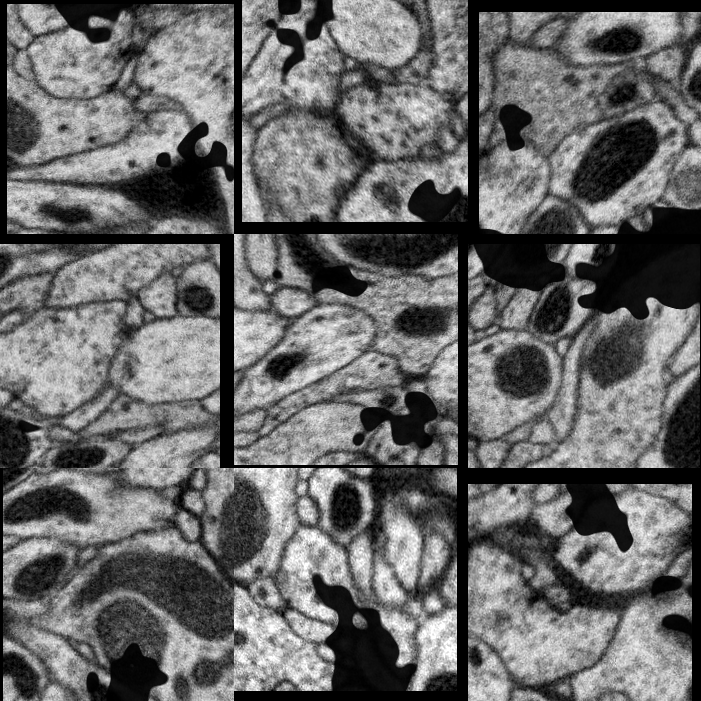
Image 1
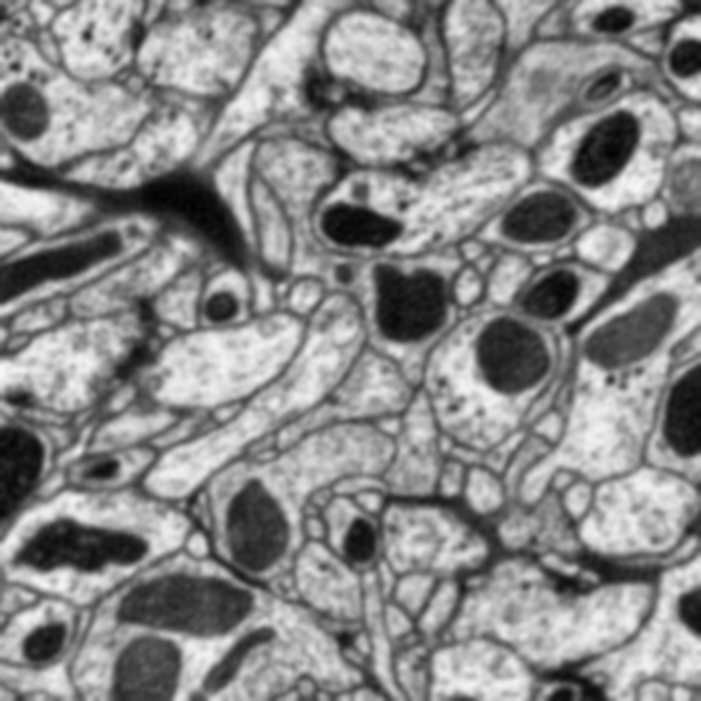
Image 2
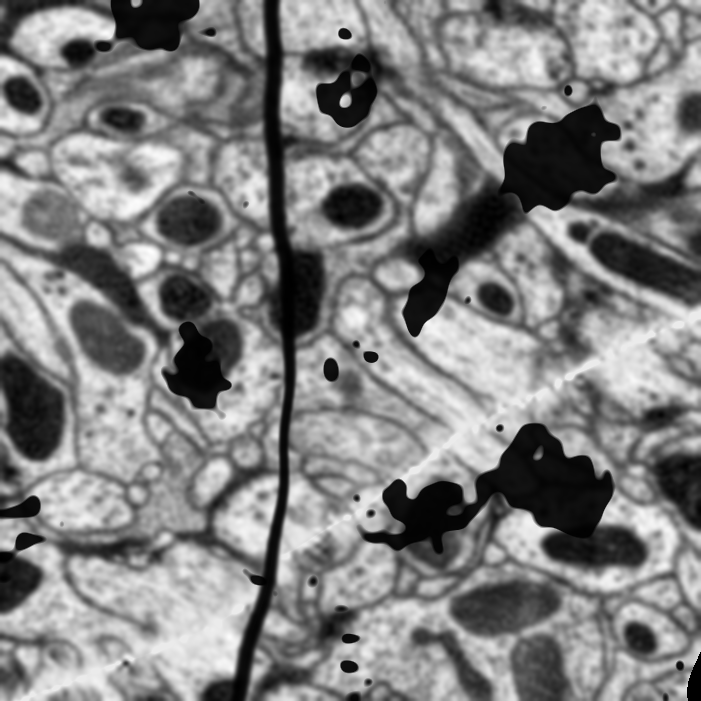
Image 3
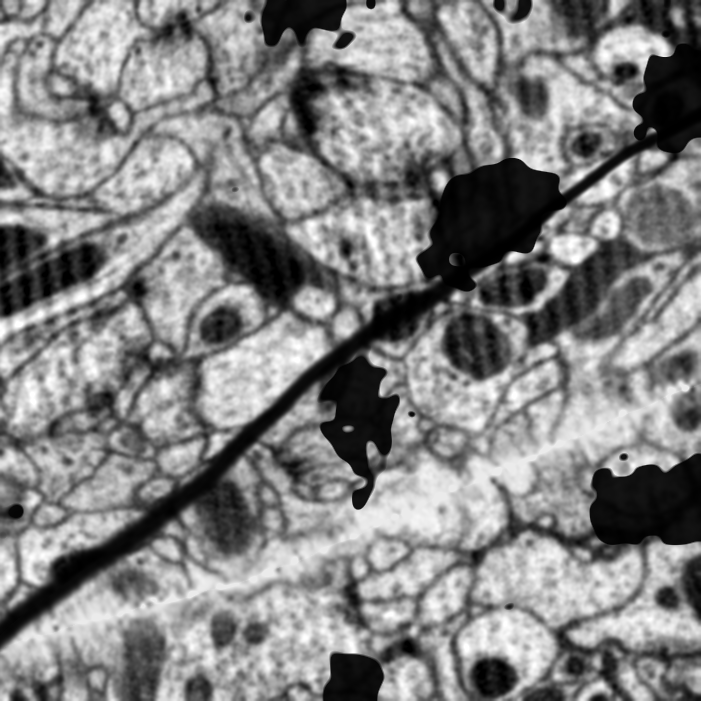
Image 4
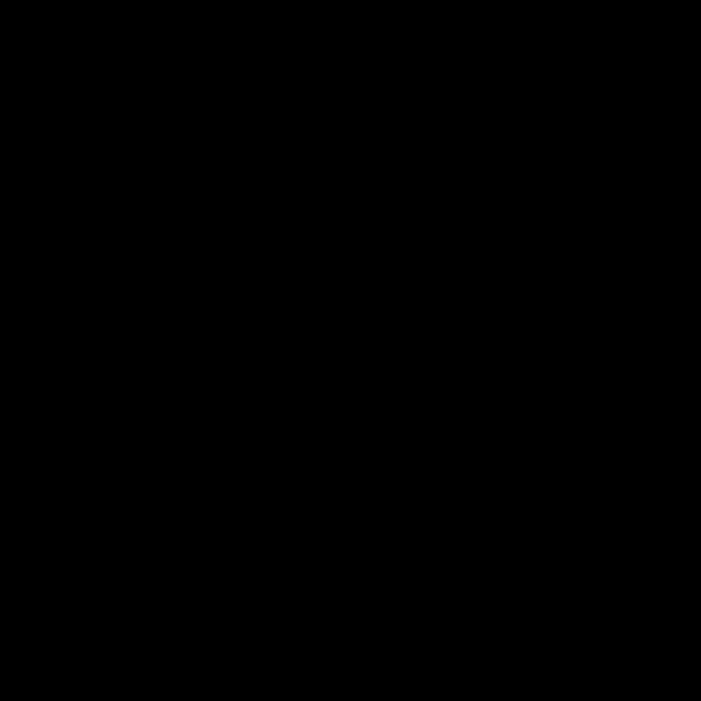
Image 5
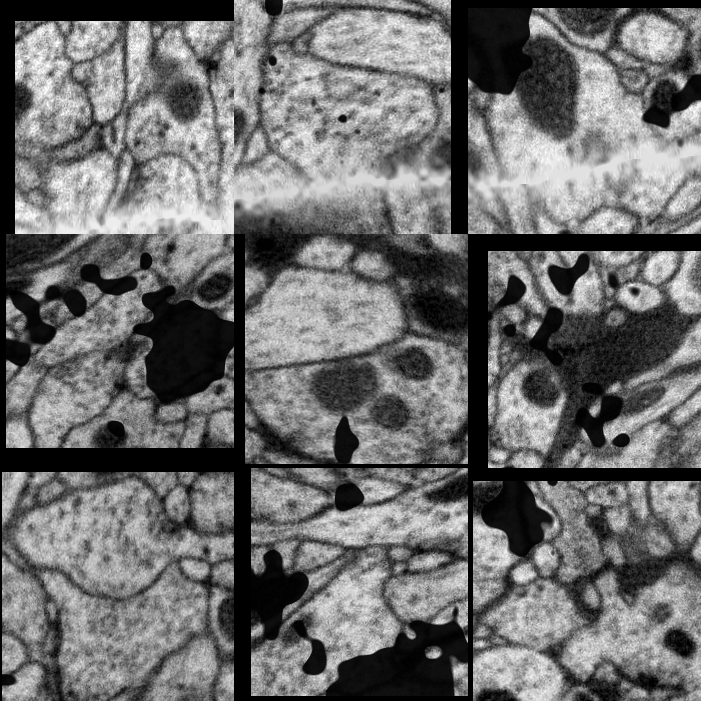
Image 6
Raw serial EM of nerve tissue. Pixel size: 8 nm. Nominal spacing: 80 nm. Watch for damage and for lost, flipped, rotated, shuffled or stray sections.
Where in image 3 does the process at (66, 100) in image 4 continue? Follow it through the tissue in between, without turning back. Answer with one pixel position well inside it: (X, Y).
(669, 23)

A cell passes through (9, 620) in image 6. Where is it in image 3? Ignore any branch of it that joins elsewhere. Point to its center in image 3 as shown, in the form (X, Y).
(664, 594)

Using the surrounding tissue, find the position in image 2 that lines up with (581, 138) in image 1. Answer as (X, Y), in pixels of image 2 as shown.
(567, 127)

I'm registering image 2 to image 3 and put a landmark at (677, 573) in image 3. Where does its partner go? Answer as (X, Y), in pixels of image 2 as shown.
(3, 576)

